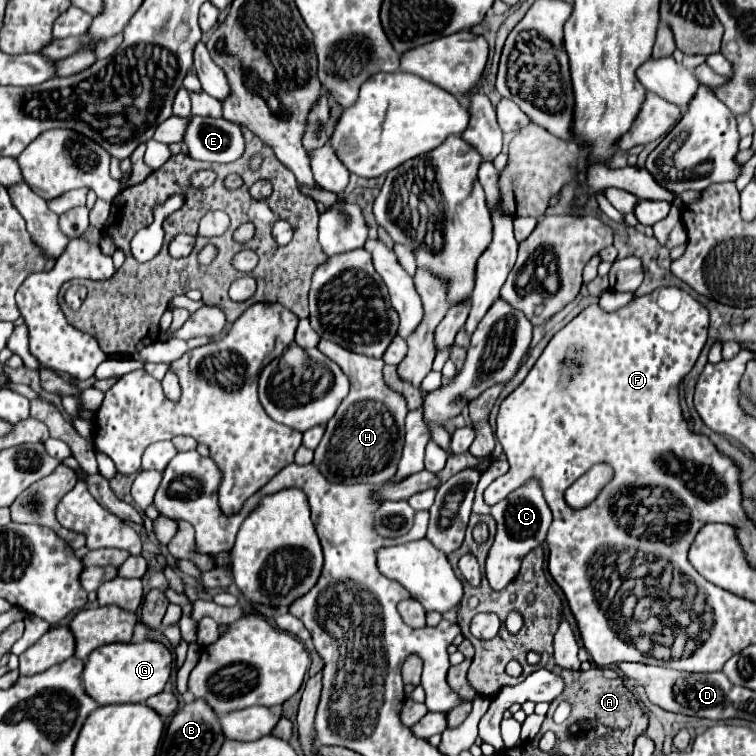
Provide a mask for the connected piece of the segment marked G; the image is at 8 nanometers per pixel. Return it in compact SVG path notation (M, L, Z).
M152 640L140 644L106 644L96 648L82 670L84 692L98 704L124 704L124 702L144 702L146 698L160 694L172 672L172 654L170 650Z

